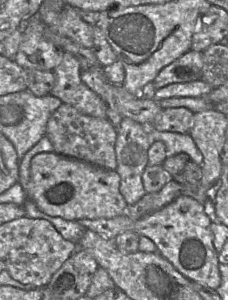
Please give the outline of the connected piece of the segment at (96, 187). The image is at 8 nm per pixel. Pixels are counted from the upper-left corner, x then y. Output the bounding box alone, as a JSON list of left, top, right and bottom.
[28,152,128,221]

